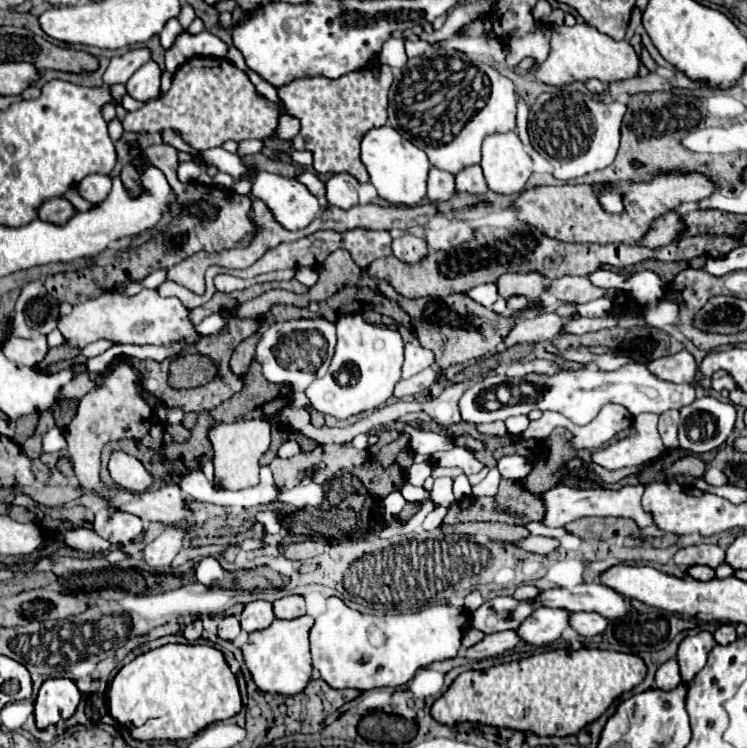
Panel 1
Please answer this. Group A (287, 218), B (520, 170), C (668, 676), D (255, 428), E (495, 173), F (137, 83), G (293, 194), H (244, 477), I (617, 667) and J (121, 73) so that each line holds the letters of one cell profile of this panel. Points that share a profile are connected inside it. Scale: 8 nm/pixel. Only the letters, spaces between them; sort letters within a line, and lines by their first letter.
A G
B E
C
D H
F
I
J

